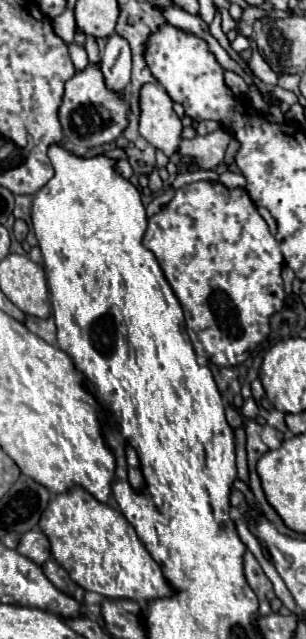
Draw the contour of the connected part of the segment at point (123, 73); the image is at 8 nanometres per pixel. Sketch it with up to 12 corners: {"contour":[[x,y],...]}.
{"contour":[[112,34],[100,66],[106,88],[124,92],[130,82],[128,42]]}

